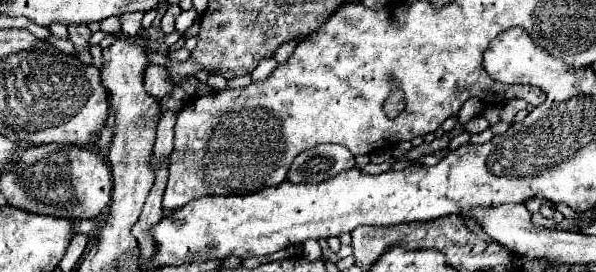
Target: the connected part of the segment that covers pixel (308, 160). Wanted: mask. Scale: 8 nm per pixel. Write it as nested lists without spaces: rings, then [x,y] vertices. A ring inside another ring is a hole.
[[[316,145],[294,159],[288,181],[316,185],[352,167],[356,167],[354,155],[344,145]]]

